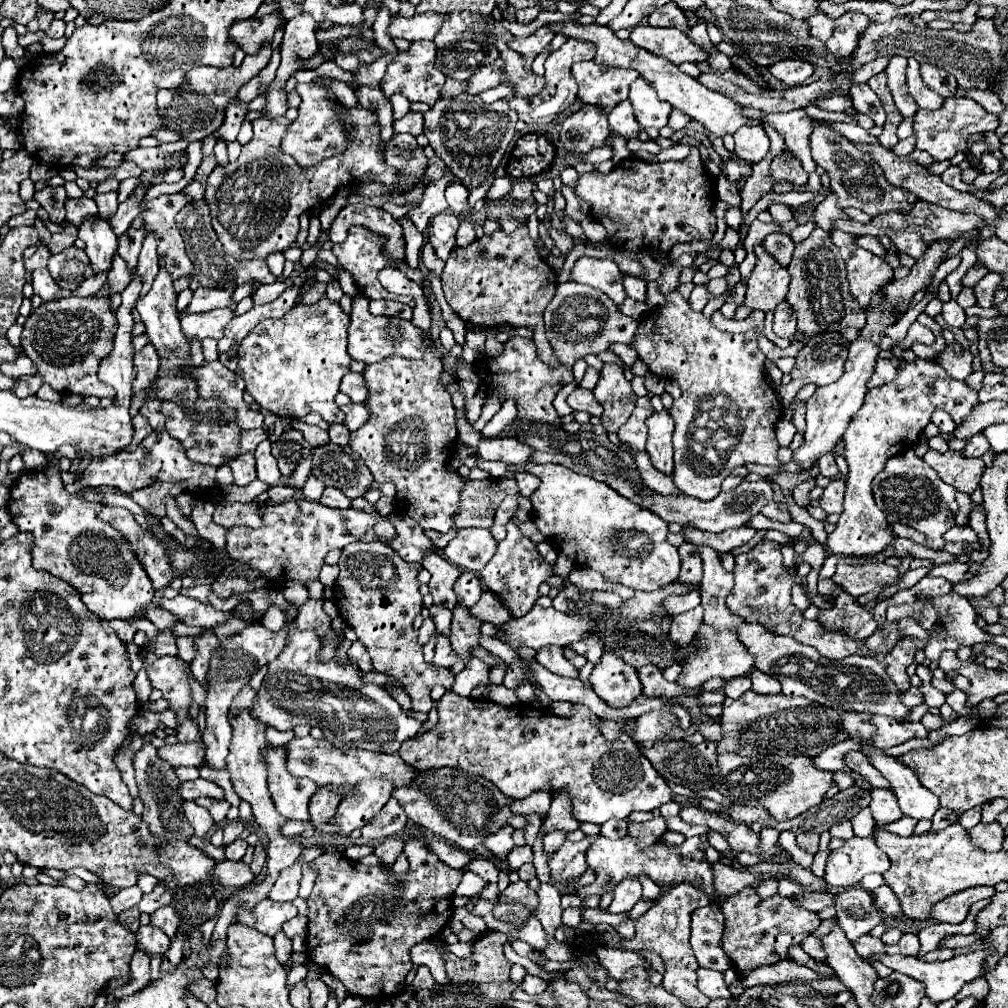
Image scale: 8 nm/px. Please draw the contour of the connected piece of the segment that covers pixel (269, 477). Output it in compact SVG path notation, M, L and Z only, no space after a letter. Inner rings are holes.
M267 440L261 442L253 452L253 456L257 460L257 478L265 484L277 484L281 478L281 472L277 468L277 460L273 460L271 444Z

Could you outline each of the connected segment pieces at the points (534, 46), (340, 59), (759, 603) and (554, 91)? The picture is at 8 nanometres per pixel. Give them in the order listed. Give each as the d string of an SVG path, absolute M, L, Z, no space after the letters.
M543 26L543 28L539 28L535 34L531 34L527 38L515 38L513 40L513 50L519 52L527 62L525 66L531 68L537 54L541 54L547 48L547 44L553 40L553 36L555 34L549 32L549 26Z
M349 54L349 56L333 56L333 60L337 60L337 64L343 68L343 70L349 70L349 72L355 72L359 66L363 66L353 54Z
M763 540L749 552L737 554L733 576L735 576L735 586L727 596L727 608L731 612L737 612L743 620L759 622L777 634L785 634L785 636L795 638L801 644L813 646L821 656L825 656L829 660L843 660L845 656L859 654L859 652L865 654L863 650L859 650L859 646L861 646L859 640L847 640L849 636L845 636L843 632L841 634L825 632L815 620L805 620L803 614L799 610L795 610L795 606L791 604L793 580L785 572L781 544L777 544L773 540Z
M567 40L557 52L549 54L549 58L545 60L545 88L543 88L543 92L529 98L529 100L509 98L509 108L525 124L549 124L557 114L561 114L565 108L569 108L577 100L577 94L575 94L577 82L571 76L571 66L575 62L583 62L583 60L591 60L591 58L593 58L593 48L589 48L589 44L581 44L577 40Z

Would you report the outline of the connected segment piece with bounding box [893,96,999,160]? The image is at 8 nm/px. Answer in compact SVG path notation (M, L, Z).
M953 96L953 98L945 100L943 108L939 108L939 110L919 110L919 112L913 116L915 144L913 144L913 136L907 138L907 140L899 140L899 142L893 146L893 152L895 152L897 156L909 156L909 154L917 148L917 150L929 152L935 160L951 160L957 152L963 152L963 154L969 152L967 140L969 140L972 134L995 130L997 126L999 126L997 116L985 112L975 100Z

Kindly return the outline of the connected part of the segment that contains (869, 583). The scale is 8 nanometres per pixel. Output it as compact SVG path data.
M839 556L837 572L833 574L833 582L851 596L863 596L873 594L883 584L897 584L901 580L901 574L895 566L889 566L885 562L881 564L863 564L863 566L847 566L843 562L843 556Z

